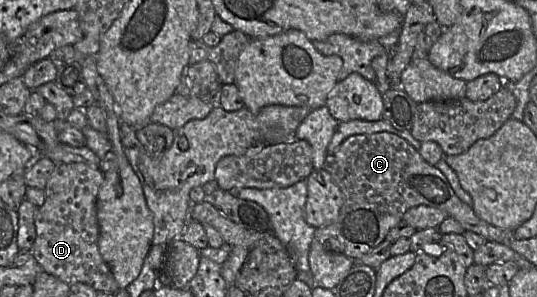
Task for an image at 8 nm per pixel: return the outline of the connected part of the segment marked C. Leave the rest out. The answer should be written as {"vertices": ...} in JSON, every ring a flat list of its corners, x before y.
{"vertices":[[378,132,351,136,344,140,332,154,327,154,323,169,331,174,343,196,343,205,337,220,326,227,317,228,314,234,314,239,331,252,343,254,351,259,360,258,385,240,390,229,402,220,402,216,408,209,418,205,426,205,446,212,449,217,458,221,465,231,475,232,487,241,510,247,510,243,517,240,514,237,514,230,501,229,480,219,471,205,457,197,444,174,426,162,405,139,395,134]]}

